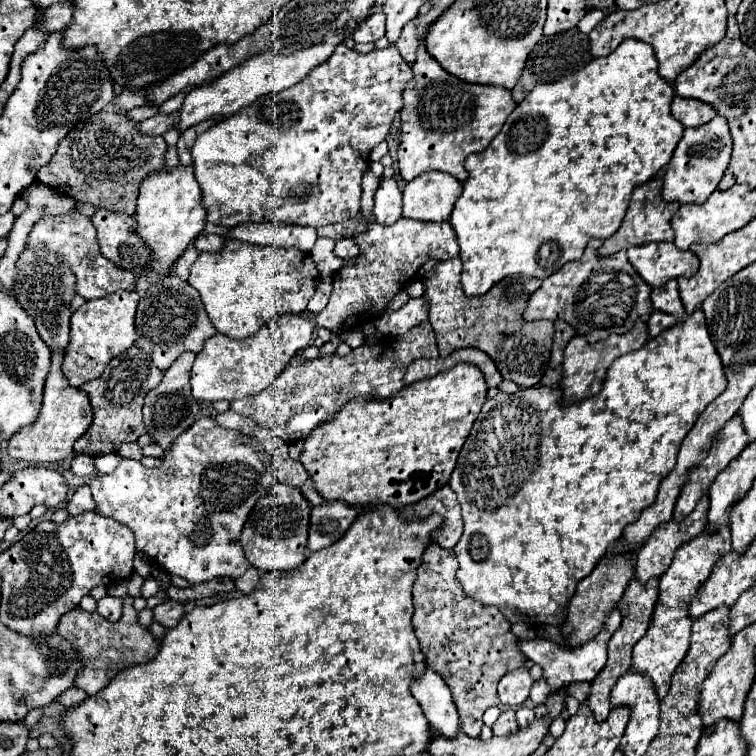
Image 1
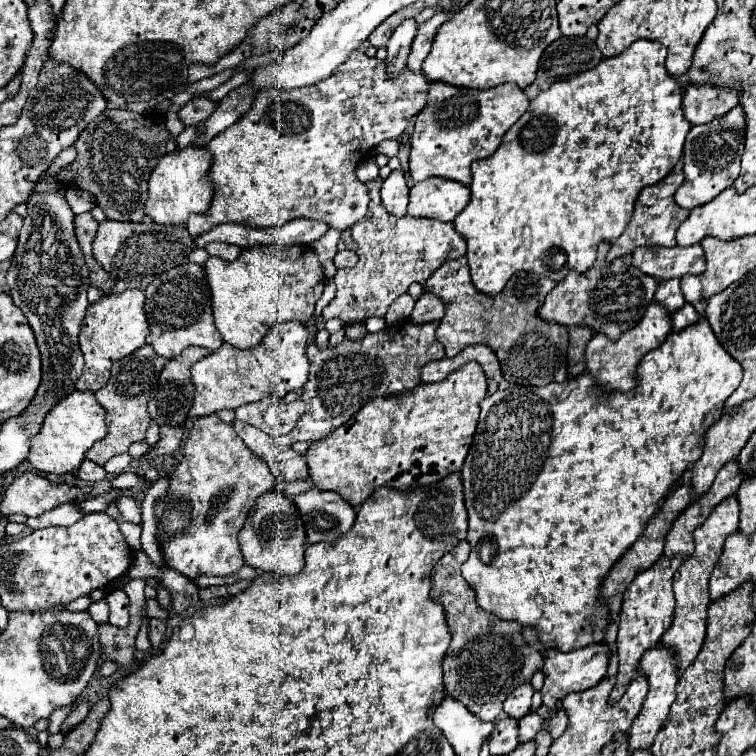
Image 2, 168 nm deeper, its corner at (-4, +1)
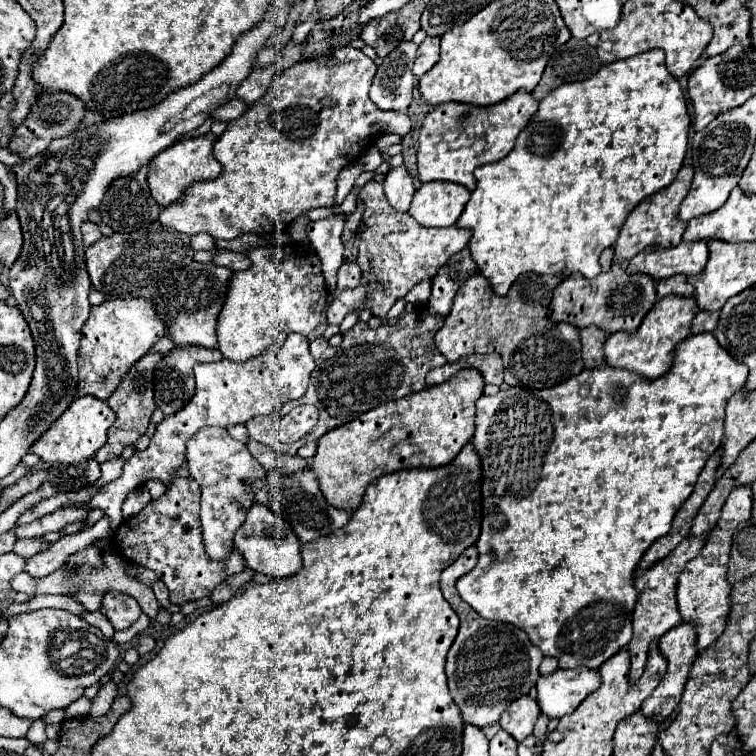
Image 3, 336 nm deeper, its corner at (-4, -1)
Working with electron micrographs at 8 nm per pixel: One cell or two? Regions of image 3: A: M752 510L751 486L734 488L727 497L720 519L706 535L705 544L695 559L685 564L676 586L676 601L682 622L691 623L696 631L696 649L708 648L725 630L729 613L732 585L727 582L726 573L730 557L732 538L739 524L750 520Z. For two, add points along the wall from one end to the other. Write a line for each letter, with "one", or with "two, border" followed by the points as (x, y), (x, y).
A: one

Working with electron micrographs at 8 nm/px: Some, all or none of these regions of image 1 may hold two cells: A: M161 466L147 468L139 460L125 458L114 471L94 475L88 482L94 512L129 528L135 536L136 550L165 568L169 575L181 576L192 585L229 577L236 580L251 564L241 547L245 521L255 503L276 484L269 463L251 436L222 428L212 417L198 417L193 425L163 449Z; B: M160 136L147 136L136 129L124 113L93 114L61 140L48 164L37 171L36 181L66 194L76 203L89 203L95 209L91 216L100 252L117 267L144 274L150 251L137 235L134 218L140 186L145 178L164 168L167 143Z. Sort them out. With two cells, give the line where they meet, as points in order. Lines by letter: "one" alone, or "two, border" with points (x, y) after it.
A: one
B: two, border (96, 209), (98, 207), (107, 207), (133, 215)

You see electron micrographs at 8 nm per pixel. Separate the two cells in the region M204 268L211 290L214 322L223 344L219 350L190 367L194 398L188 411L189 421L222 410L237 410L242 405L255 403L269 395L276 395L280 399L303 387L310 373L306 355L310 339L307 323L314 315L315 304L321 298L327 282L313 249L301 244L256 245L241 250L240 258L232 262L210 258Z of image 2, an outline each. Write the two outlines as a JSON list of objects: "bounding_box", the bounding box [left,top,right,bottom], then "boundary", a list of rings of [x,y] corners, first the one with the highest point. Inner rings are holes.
[{"bounding_box":[204,244,327,350],"boundary":[[[301,244],[256,245],[241,250],[240,258],[232,262],[210,258],[204,268],[211,290],[214,322],[223,342],[243,350],[259,346],[265,335],[278,323],[297,321],[307,325],[314,315],[315,304],[321,298],[327,282],[317,254],[310,246]]]},{"bounding_box":[188,321,310,421],"boundary":[[[297,321],[278,323],[256,348],[237,349],[223,342],[219,350],[195,362],[190,367],[194,398],[188,411],[189,421],[222,410],[237,410],[242,405],[255,403],[269,395],[276,395],[280,399],[287,393],[303,387],[310,373],[308,355],[306,355],[309,334],[306,324]]]}]

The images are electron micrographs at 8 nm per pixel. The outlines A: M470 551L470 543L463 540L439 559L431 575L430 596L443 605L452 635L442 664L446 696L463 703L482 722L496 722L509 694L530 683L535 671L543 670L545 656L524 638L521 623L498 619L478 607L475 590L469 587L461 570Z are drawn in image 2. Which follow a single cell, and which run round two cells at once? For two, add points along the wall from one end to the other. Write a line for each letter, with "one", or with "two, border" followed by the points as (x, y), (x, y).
A: one

